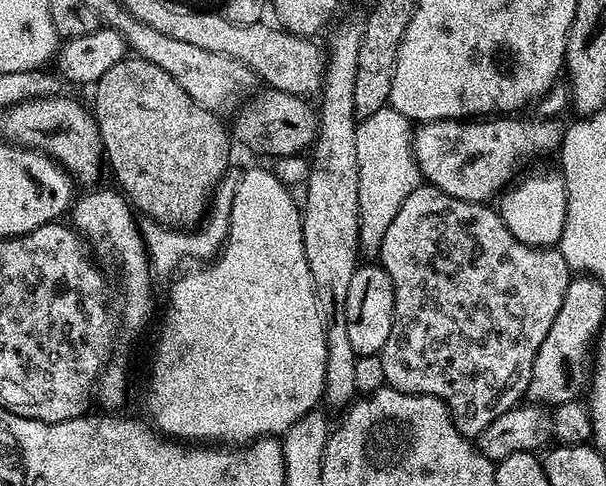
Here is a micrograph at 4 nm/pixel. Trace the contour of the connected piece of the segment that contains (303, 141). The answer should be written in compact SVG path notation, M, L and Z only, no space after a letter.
M271 88L263 91L263 94L256 95L246 107L243 105L233 115L233 137L237 141L239 138L252 153L263 154L266 158L290 158L301 150L309 151L318 137L318 116L315 107L309 106L306 103L309 101L297 94L285 94L284 91Z

